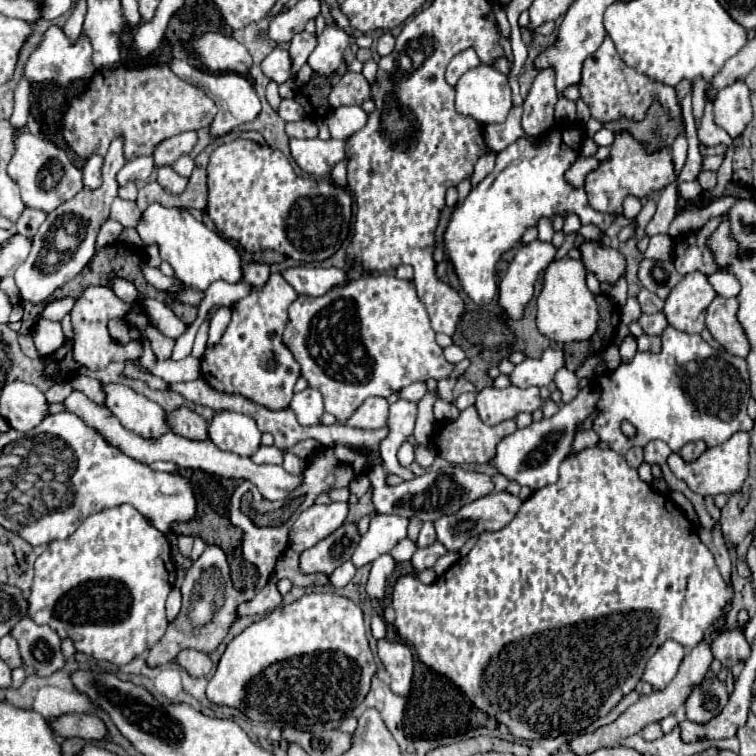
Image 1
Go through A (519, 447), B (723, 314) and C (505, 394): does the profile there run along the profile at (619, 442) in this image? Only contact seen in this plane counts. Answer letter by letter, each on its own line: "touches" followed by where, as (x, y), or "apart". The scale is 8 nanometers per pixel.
A: touches (598, 398)
B: touches (733, 353)
C: apart

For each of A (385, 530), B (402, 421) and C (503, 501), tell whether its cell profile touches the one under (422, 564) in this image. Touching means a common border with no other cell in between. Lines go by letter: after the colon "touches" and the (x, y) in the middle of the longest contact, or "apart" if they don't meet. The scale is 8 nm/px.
A: apart
B: apart
C: touches (442, 545)

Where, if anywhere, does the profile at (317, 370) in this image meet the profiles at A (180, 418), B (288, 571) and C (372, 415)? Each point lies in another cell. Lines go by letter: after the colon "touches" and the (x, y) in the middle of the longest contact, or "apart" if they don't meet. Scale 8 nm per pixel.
A: apart
B: apart
C: touches (361, 403)

